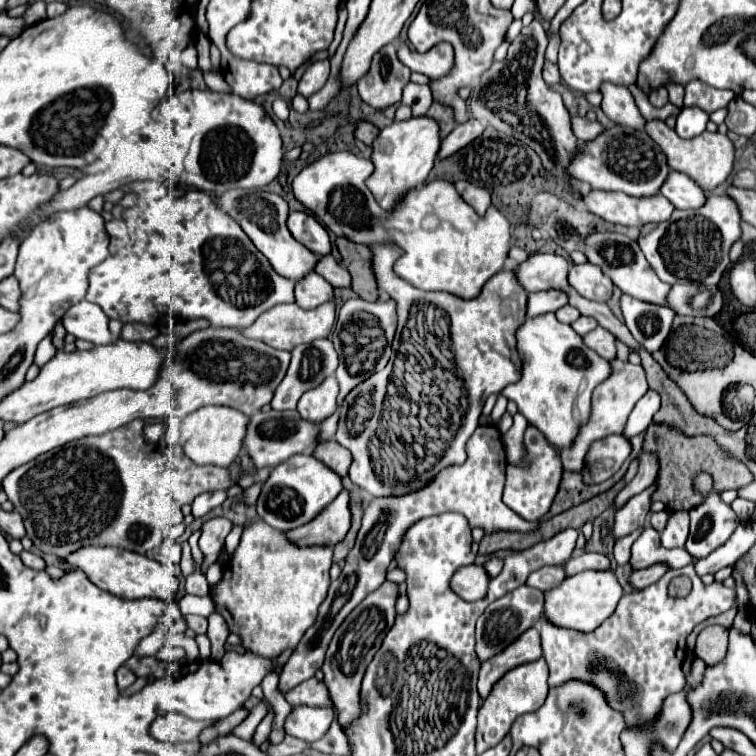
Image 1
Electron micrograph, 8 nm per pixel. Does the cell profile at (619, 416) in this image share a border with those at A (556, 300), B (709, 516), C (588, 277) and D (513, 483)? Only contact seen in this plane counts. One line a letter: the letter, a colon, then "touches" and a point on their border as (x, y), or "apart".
A: apart
B: apart
C: apart
D: touches (558, 457)

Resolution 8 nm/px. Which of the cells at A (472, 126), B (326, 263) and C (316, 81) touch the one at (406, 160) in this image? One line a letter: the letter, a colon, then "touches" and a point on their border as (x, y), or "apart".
A: touches (438, 150)
B: apart
C: apart

